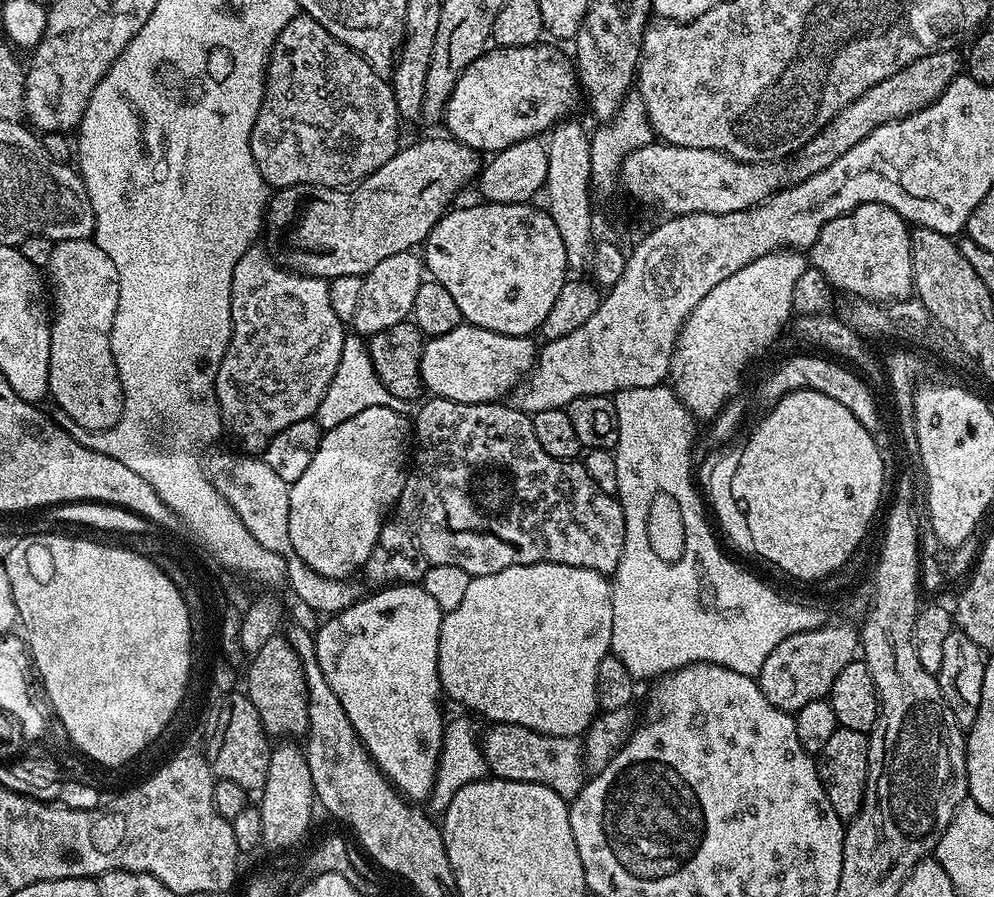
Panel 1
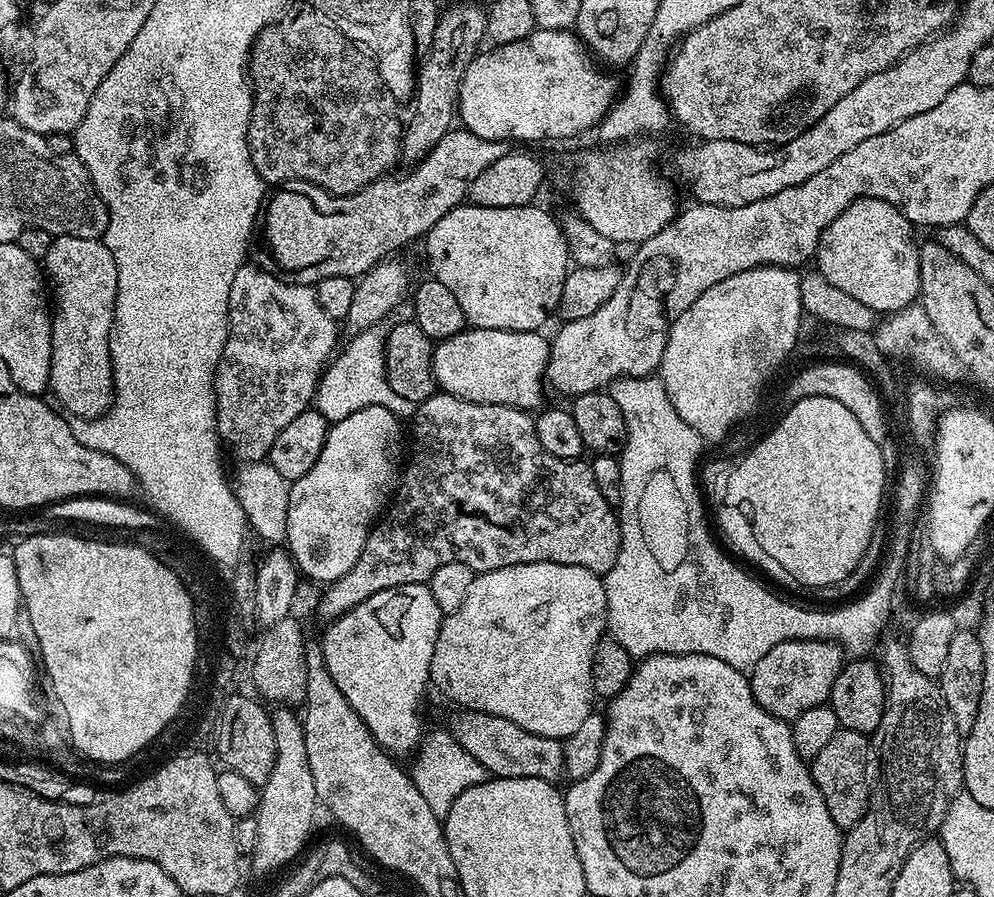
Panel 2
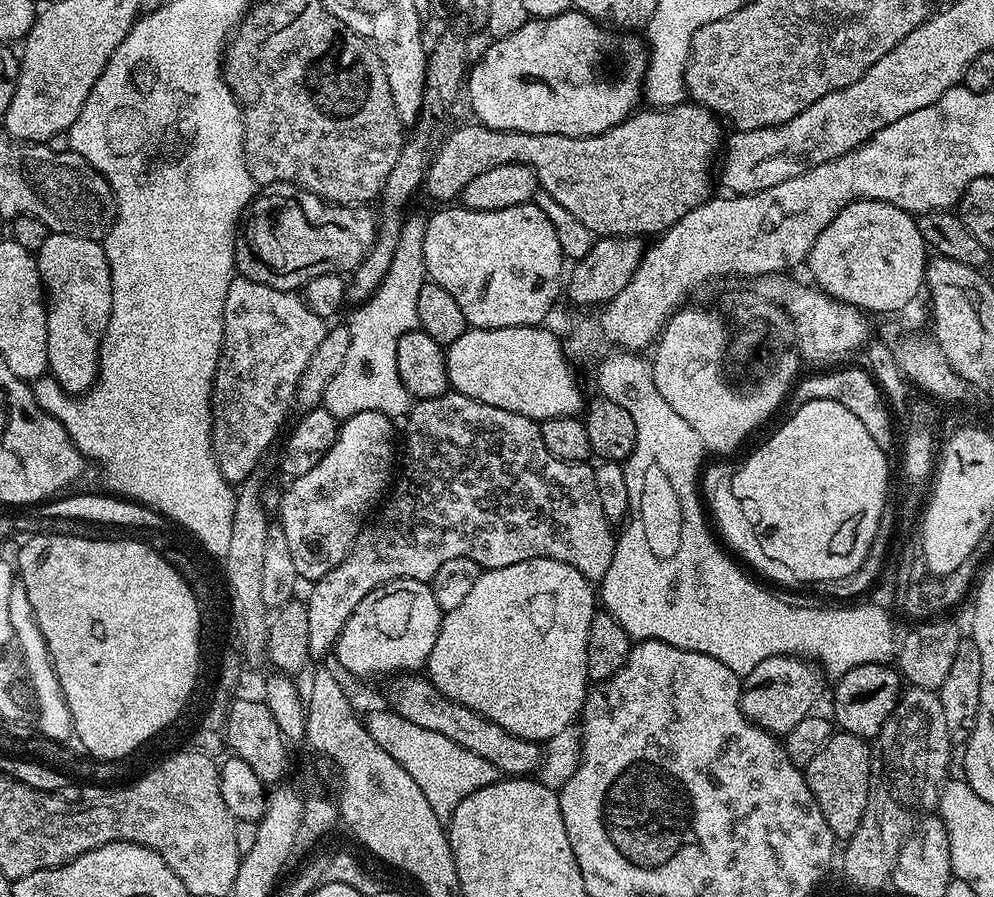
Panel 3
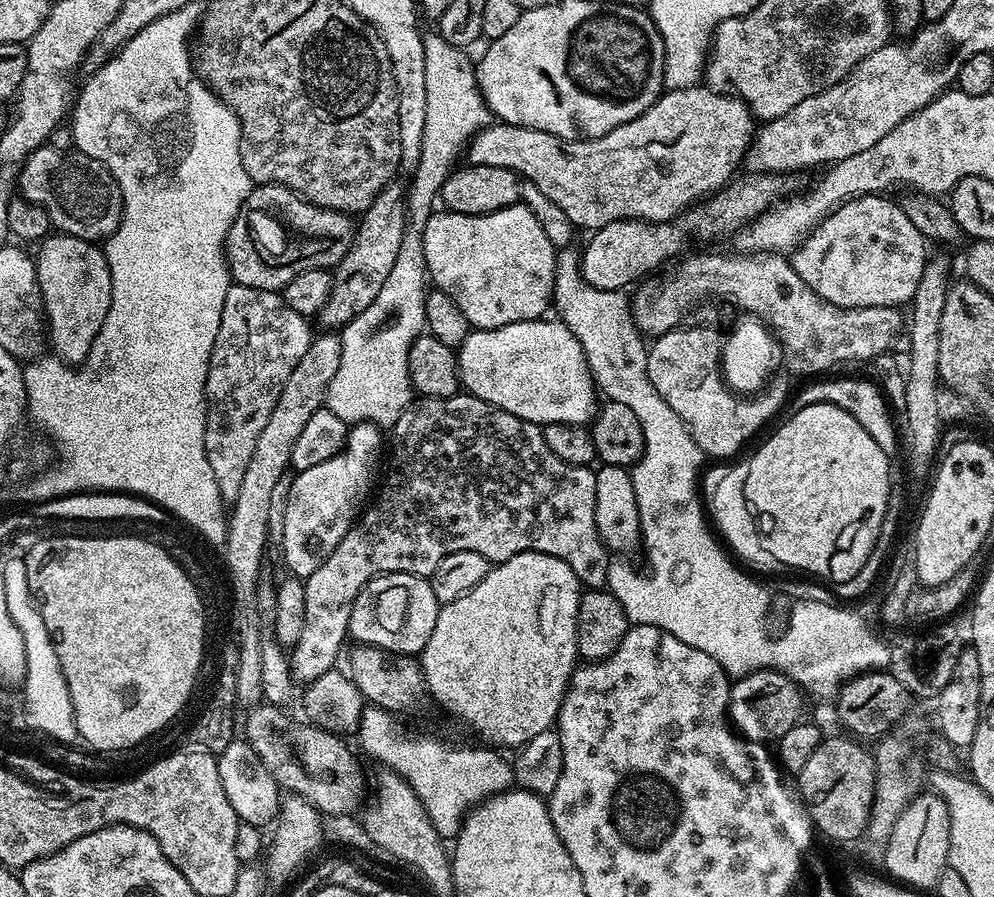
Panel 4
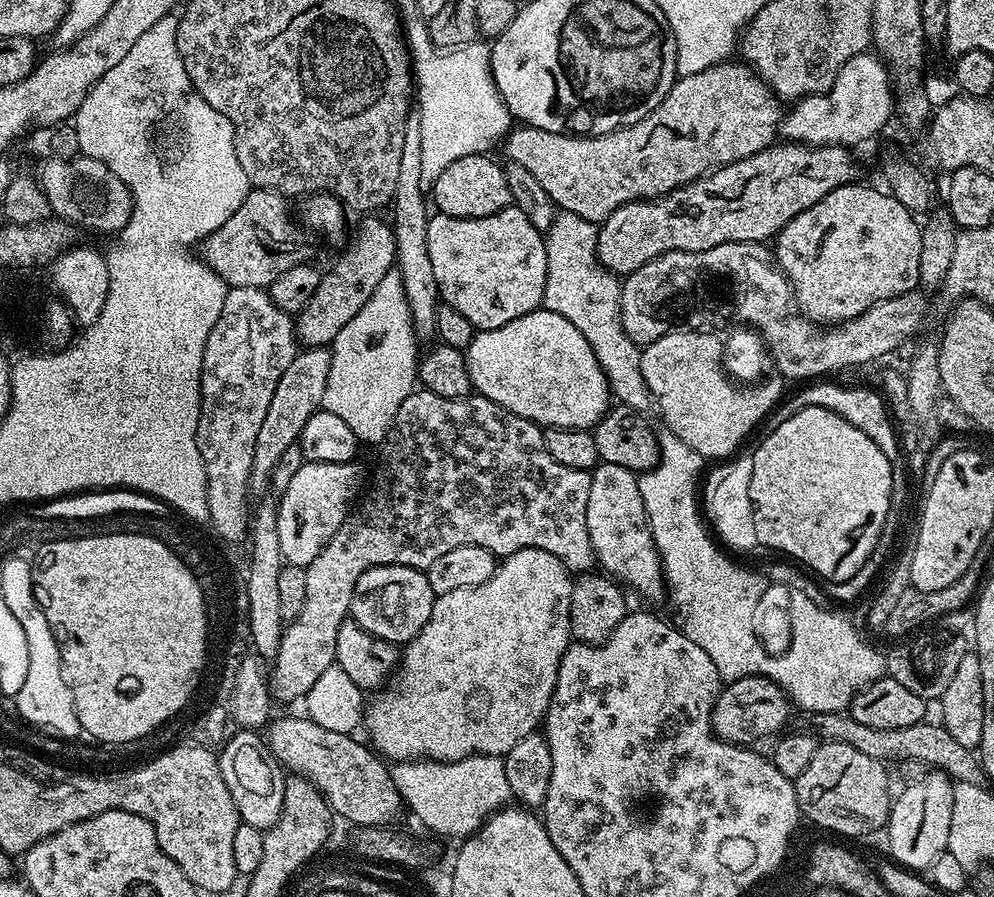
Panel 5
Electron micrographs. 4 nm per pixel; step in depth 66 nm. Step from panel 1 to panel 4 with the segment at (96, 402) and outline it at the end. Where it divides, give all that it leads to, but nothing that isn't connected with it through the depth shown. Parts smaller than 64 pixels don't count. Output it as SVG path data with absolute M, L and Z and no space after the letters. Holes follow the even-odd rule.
M52 234L39 243L35 264L53 353L73 366L83 363L110 308L112 279L103 249L77 236Z

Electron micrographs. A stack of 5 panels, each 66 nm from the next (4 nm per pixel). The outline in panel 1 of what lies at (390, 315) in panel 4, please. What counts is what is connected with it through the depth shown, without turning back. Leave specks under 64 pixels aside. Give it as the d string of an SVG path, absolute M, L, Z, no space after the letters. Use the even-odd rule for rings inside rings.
M352 334L345 335L342 346L342 358L338 362L338 370L334 370L334 378L322 398L315 414L315 421L321 429L327 430L334 426L342 426L346 418L354 418L354 414L362 414L362 410L370 410L370 406L386 406L395 412L407 413L410 408L409 401L394 398L386 386L378 378L374 370L374 362L368 353L367 343Z

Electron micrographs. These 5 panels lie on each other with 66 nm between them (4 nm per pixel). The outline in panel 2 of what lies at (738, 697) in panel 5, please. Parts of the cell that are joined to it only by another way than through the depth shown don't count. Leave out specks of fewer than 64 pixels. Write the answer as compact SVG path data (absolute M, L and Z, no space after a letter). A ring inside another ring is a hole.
M787 640L774 646L774 650L770 650L770 654L752 668L752 693L762 710L791 722L798 718L798 714L810 710L810 706L818 706L831 697L834 678L838 678L845 663L846 653L839 643L831 640Z

